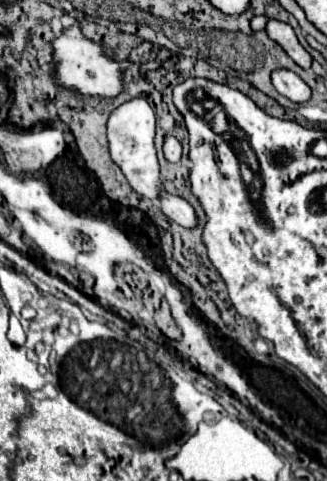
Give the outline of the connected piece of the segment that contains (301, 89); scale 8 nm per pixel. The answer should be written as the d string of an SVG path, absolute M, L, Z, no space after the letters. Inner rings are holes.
M275 69L271 73L271 83L275 85L275 89L281 95L291 99L293 103L303 103L303 101L307 101L311 97L309 85L289 69Z

